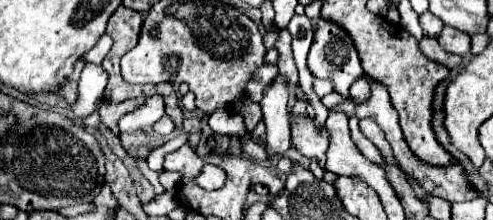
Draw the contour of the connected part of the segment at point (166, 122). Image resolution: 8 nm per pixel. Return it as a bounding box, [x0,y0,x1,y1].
[153,114,175,136]

